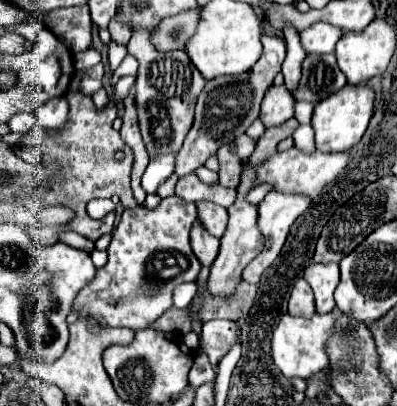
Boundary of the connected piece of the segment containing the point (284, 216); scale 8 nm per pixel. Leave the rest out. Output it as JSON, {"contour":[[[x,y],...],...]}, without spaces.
{"contour":[[[269,192],[257,206],[259,218],[257,226],[265,238],[263,250],[249,262],[243,270],[243,280],[249,284],[257,284],[263,270],[271,266],[271,262],[279,256],[287,234],[293,222],[307,210],[311,200],[297,194],[275,194]]]}

